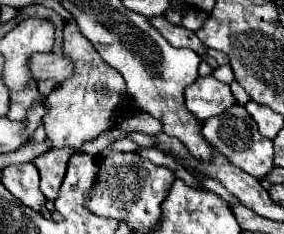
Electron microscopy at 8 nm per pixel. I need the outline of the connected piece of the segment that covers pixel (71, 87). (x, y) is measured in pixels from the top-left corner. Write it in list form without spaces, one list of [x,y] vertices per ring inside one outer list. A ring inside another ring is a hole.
[[[70,18],[64,26],[64,54],[74,62],[76,74],[48,96],[48,112],[42,122],[54,148],[70,146],[72,150],[80,150],[84,142],[94,140],[100,132],[114,126],[116,114],[128,104],[128,94],[122,74],[100,58],[96,48],[78,30],[74,18]]]

